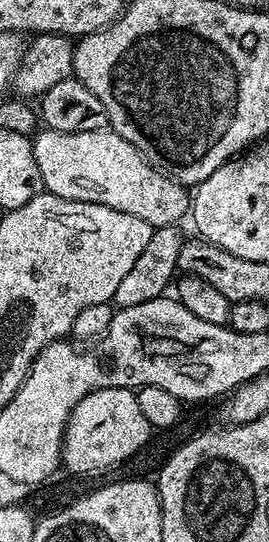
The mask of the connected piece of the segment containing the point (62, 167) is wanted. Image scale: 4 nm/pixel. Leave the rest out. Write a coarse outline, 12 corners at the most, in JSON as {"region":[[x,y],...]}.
{"region":[[112,129],[32,136],[50,195],[143,217],[190,192]]}

